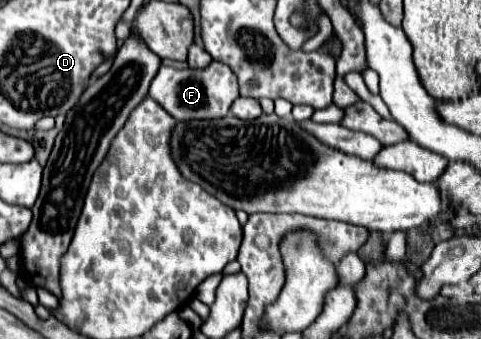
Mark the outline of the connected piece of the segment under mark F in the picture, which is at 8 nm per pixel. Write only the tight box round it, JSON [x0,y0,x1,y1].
[149,62,239,120]

